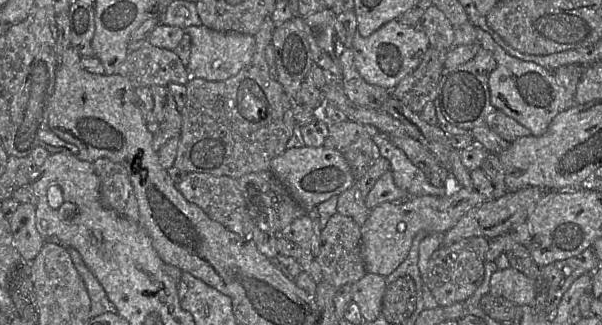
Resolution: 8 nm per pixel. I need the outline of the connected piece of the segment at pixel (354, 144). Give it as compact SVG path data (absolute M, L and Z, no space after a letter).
M354 120L329 123L328 136L324 141L325 147L336 149L344 156L356 181L361 179L381 156L379 147L364 125L369 124L361 124Z

